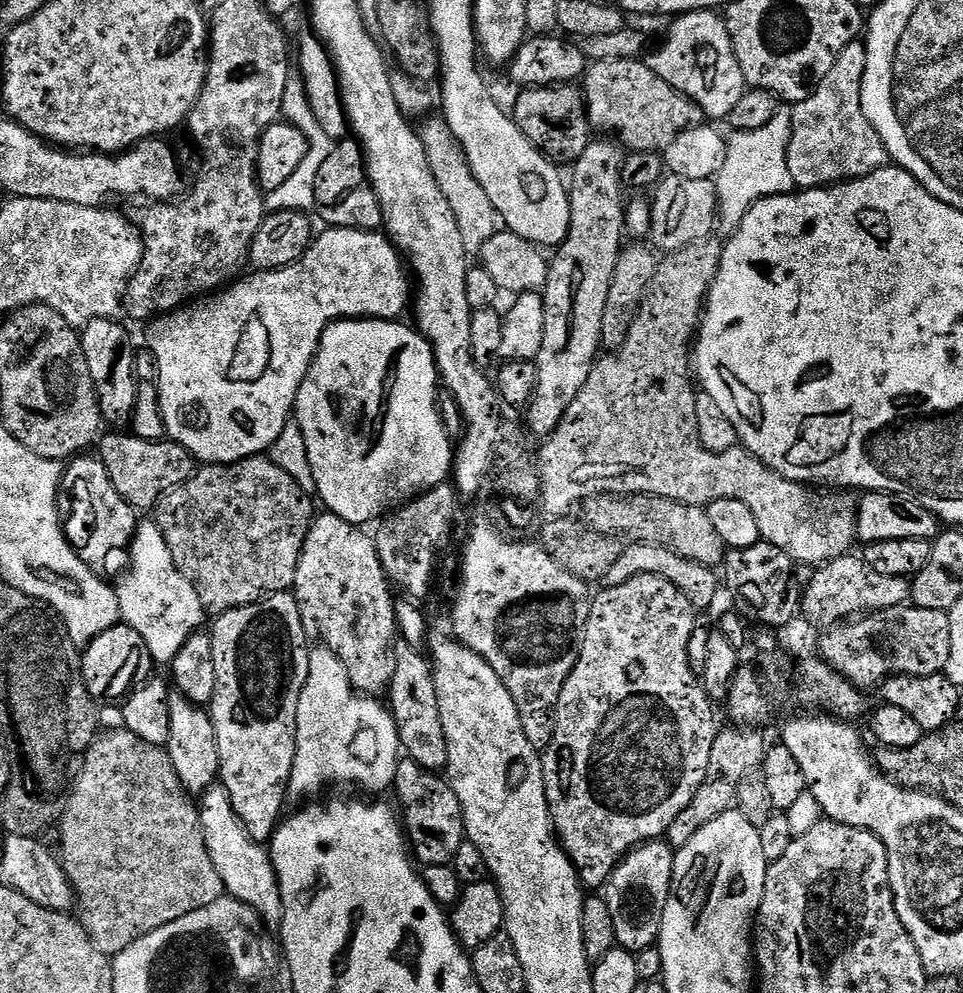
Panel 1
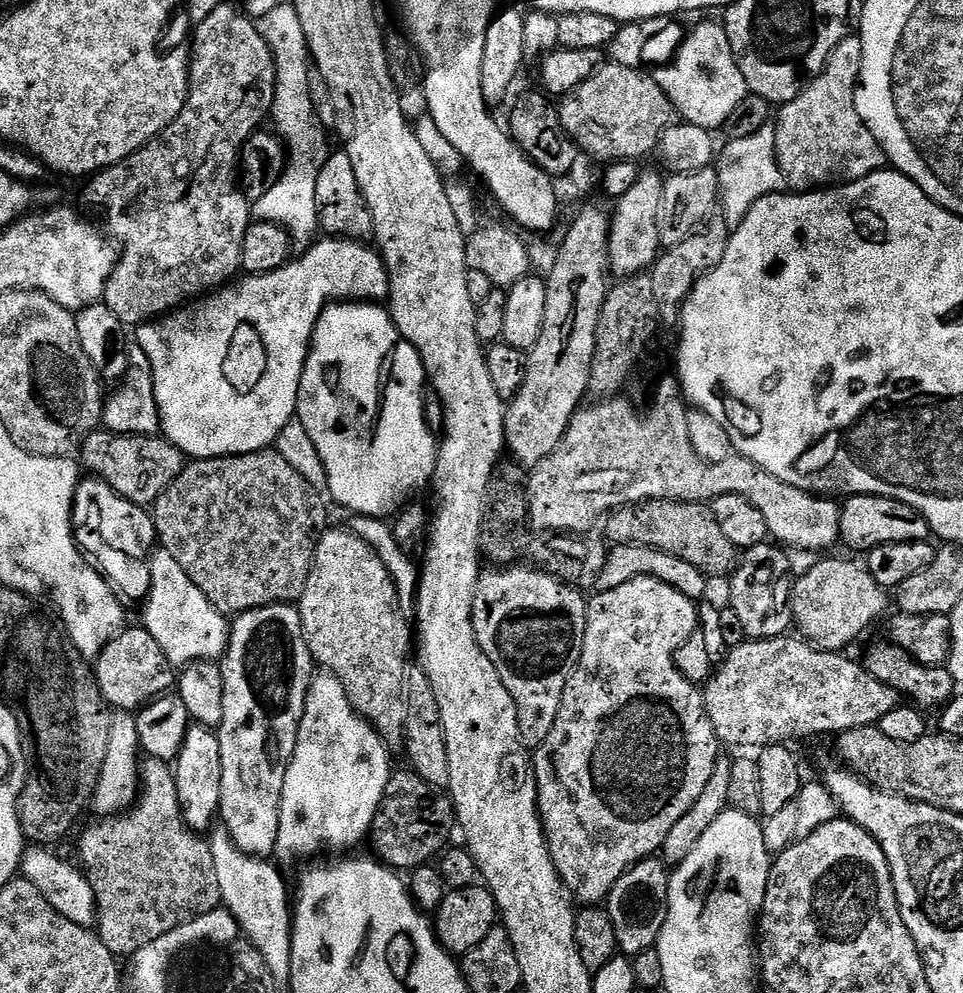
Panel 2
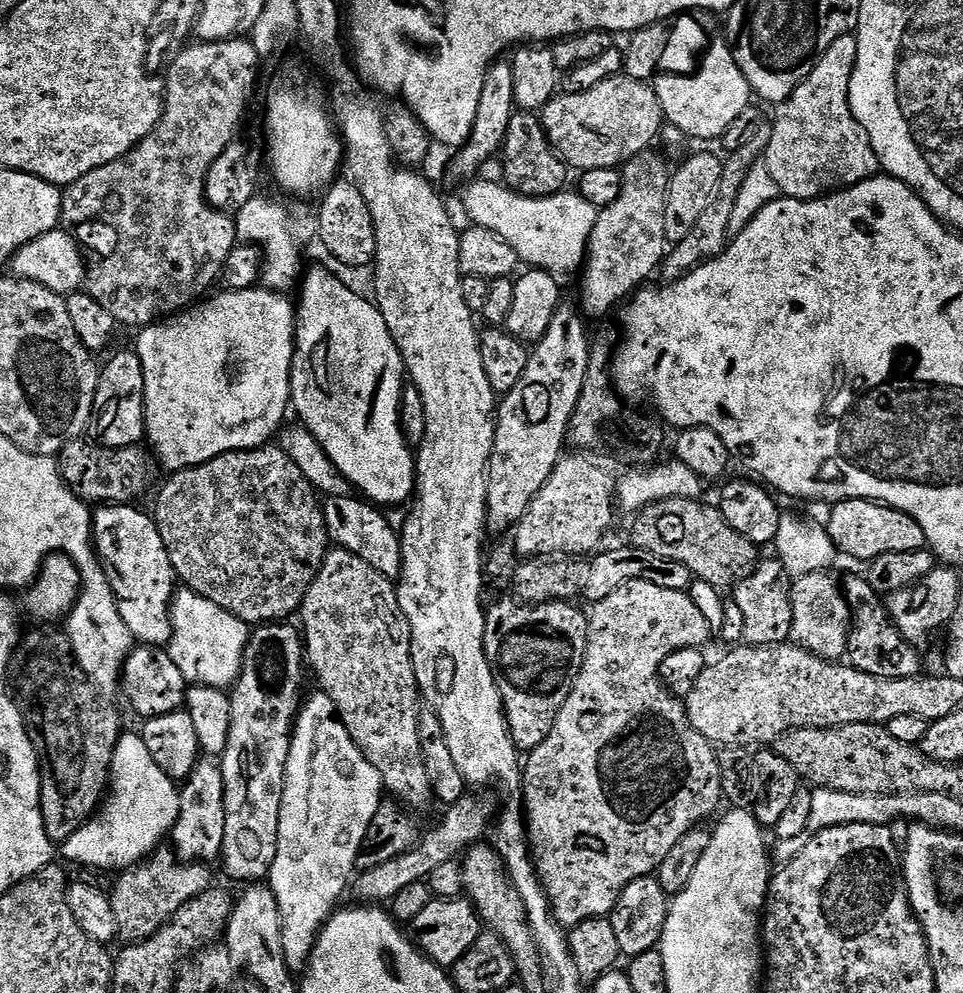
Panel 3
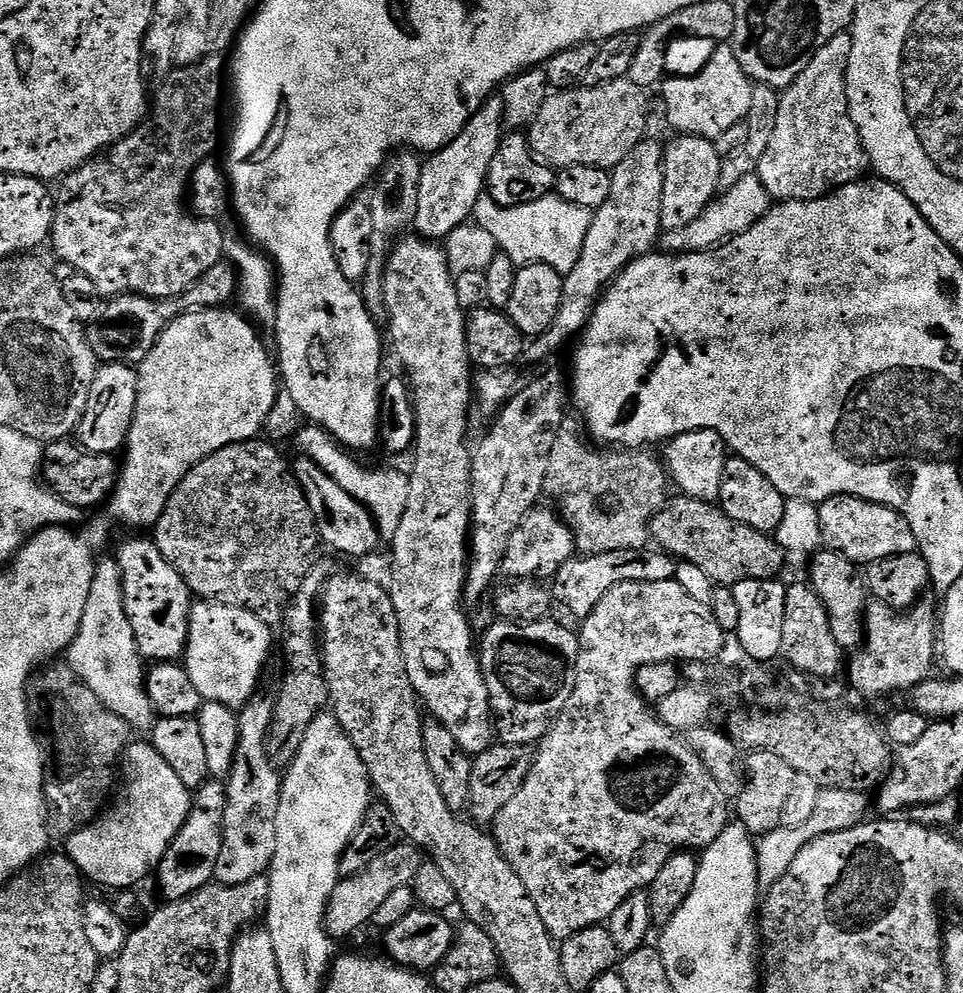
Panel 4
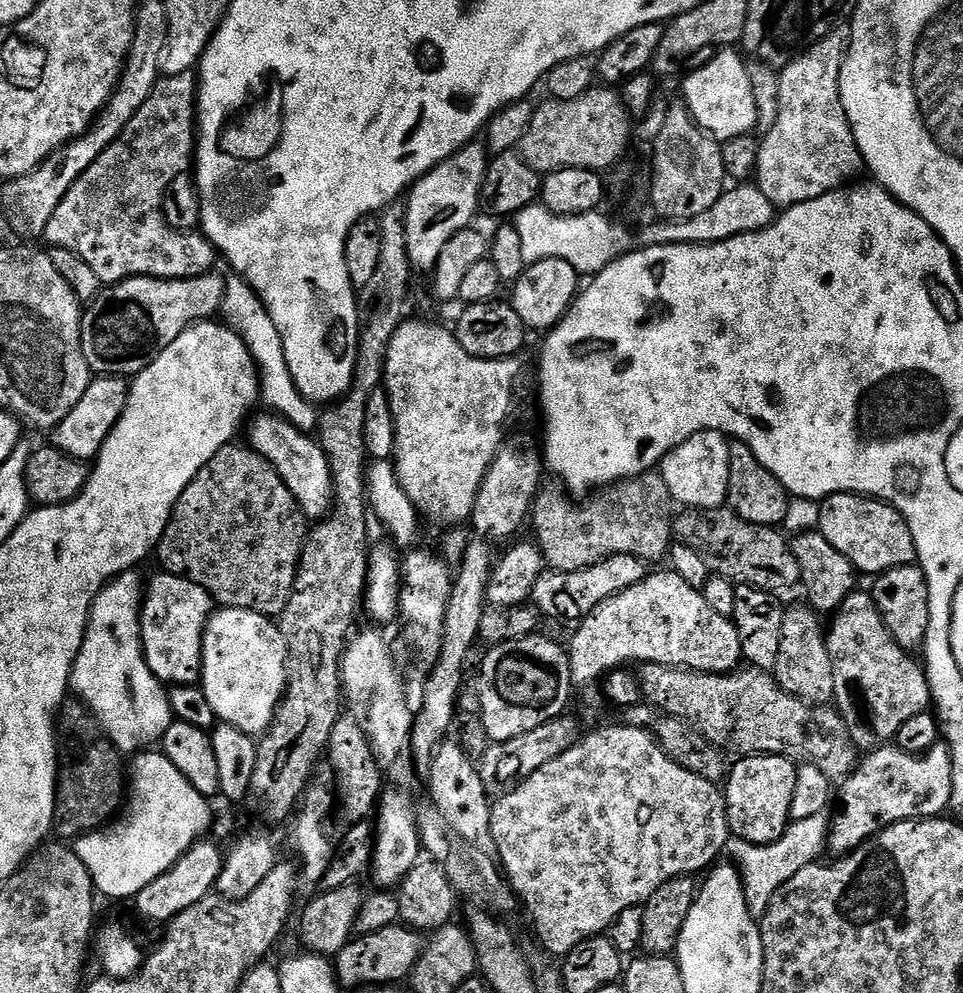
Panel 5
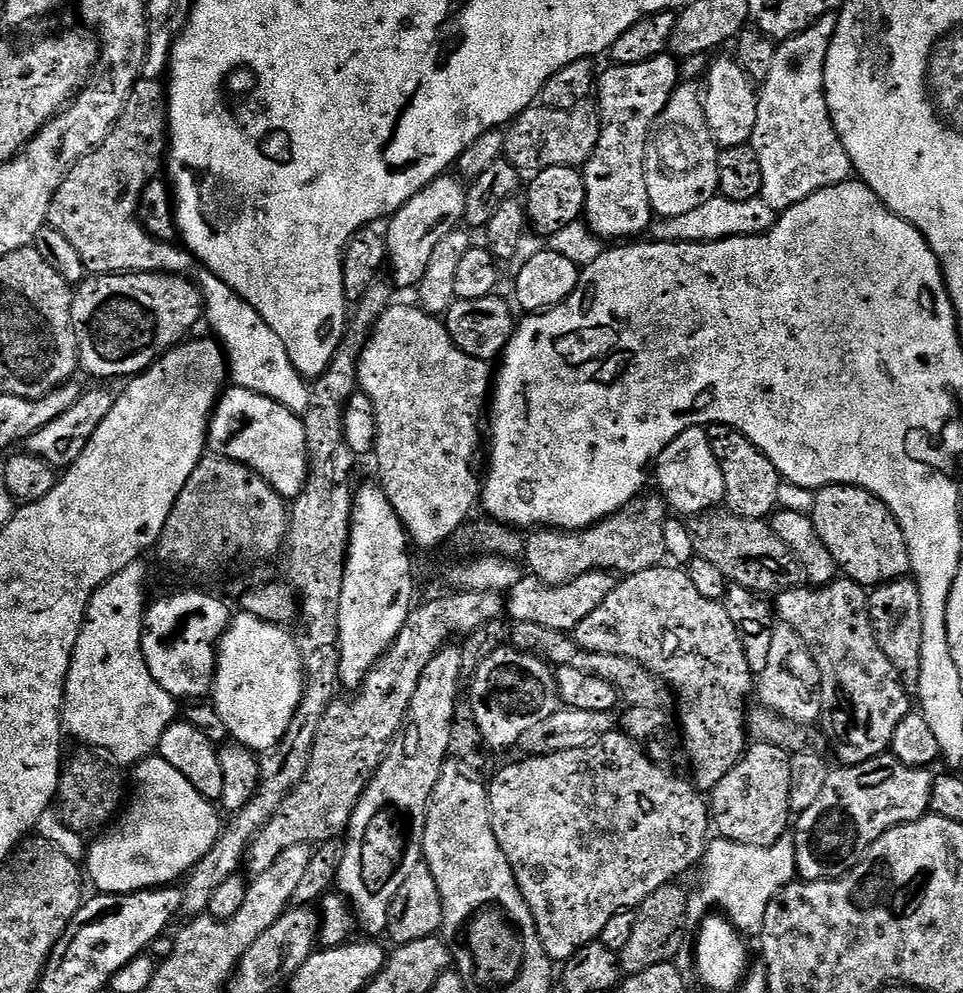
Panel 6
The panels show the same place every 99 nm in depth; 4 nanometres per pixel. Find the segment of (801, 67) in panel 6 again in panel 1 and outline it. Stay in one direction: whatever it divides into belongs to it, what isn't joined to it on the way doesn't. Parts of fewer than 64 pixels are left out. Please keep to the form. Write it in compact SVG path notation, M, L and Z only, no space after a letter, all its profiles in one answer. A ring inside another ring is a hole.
M858 38L846 46L830 73L822 78L822 82L816 85L816 89L803 102L791 109L792 133L788 143L788 165L790 178L797 189L822 188L858 180L889 163L890 157L882 138L876 133L874 126L870 126L862 110L861 82L866 68L866 50L867 43Z

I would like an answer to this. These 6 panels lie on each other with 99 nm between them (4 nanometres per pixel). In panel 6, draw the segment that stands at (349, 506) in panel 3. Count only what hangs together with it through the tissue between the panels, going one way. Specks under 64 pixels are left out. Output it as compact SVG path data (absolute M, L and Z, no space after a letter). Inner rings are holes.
M229 387L220 397L209 425L209 447L215 455L228 457L247 464L260 476L271 482L280 496L295 500L306 487L309 472L309 456L304 419L277 400L270 399L250 389Z

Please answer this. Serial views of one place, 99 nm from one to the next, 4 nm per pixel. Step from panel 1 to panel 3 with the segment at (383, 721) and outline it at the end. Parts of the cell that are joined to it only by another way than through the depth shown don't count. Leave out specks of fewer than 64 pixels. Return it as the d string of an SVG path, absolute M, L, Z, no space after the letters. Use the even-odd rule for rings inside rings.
M316 690L312 697L303 701L298 715L294 721L292 730L292 741L288 751L288 760L284 763L284 788L280 791L280 813L278 814L278 832L276 834L276 853L274 860L268 871L266 880L272 890L272 896L278 902L280 911L280 933L282 934L282 946L284 947L284 962L289 969L296 970L308 963L308 956L312 953L312 947L316 944L316 934L324 926L324 921L332 914L337 907L336 899L343 892L347 893L350 888L350 881L357 871L356 856L360 852L362 842L366 838L366 830L370 826L370 818L378 810L382 803L382 795L385 786L380 772L374 765L362 754L362 750L350 738L346 726L339 720L336 714L336 708L332 704L331 698L323 690Z

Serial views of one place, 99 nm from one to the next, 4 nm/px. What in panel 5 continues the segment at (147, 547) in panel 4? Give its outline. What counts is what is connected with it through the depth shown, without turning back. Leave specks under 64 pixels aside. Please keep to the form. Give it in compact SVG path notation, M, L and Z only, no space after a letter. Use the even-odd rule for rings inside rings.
M160 570L152 581L147 581L140 609L140 640L144 643L146 662L161 684L200 684L200 673L204 671L204 630L213 611L211 594L184 576Z

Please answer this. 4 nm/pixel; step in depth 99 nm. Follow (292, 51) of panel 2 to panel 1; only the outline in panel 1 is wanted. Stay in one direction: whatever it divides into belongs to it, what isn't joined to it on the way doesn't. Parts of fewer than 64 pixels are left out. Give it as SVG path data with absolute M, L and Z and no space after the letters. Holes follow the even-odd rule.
M292 72L288 75L286 90L283 91L281 117L302 132L303 137L306 138L307 152L306 156L302 158L302 162L298 164L298 168L294 170L294 173L282 185L265 195L265 209L269 213L310 210L316 205L314 186L317 184L318 171L320 171L329 154L332 153L334 140L326 134L317 116L315 116L308 99L306 81L299 73Z

